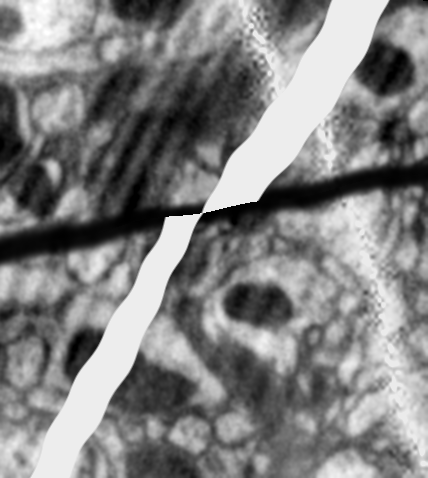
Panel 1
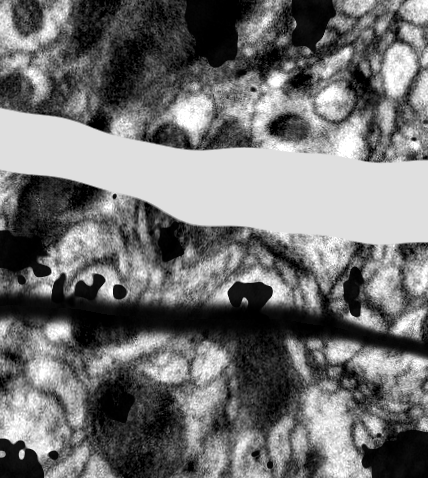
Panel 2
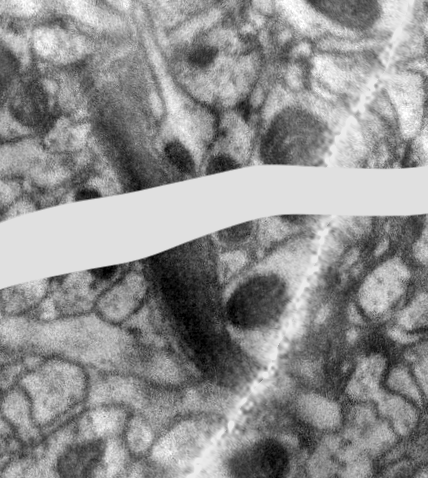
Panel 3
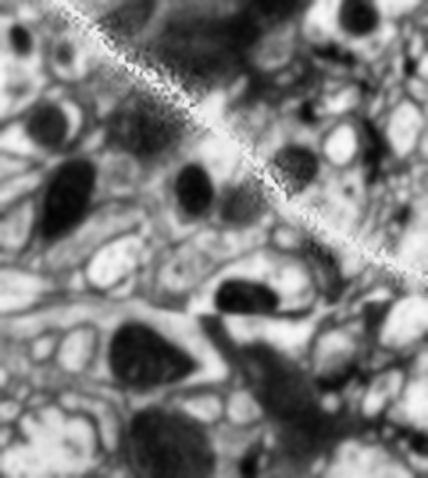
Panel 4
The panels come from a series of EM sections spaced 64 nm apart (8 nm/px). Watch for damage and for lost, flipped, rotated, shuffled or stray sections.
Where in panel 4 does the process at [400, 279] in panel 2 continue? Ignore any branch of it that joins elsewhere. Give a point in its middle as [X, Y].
[415, 289]

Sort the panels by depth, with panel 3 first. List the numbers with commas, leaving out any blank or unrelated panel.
3, 1, 4, 2

